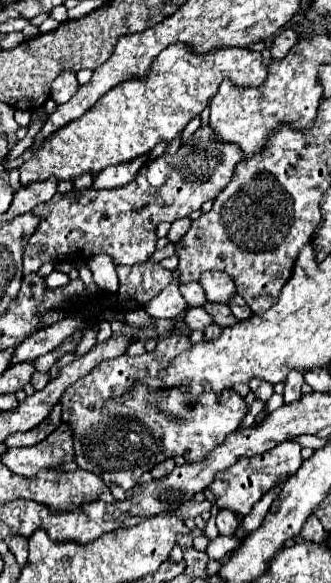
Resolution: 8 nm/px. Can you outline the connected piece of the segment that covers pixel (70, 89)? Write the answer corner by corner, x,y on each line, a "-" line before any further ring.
65,71
65,73
61,73
61,75
53,81
51,99
53,99
57,105
67,103
67,101
75,95
77,87
79,87
79,83
77,83
77,79
75,79
75,73
73,73
73,71

